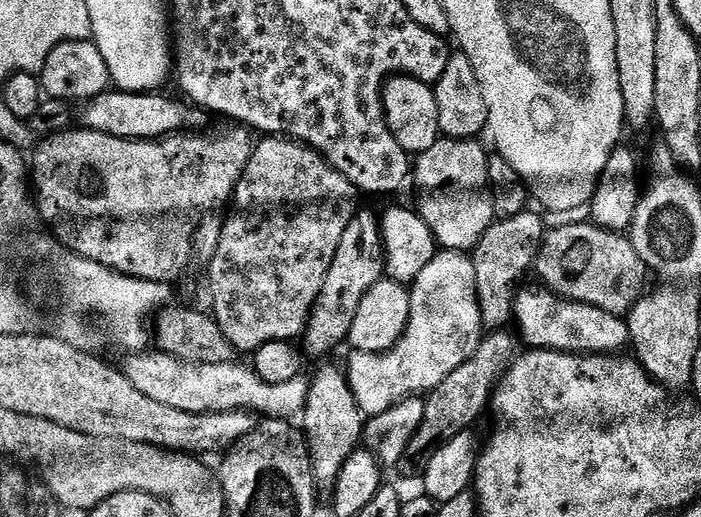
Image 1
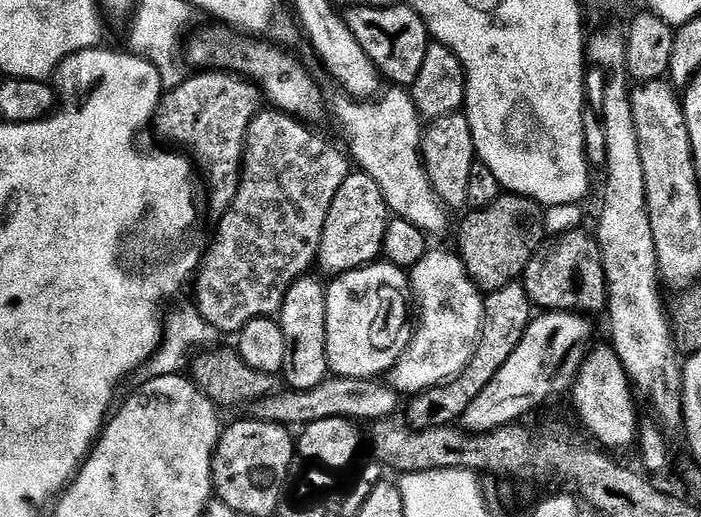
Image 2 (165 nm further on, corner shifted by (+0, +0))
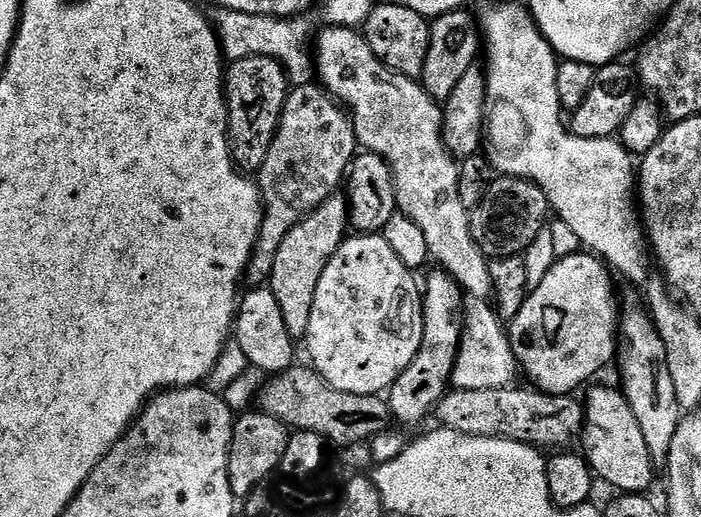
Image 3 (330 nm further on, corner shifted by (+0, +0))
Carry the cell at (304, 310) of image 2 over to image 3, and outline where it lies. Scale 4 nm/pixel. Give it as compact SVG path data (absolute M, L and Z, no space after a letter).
M333 194L326 198L326 202L322 202L322 206L298 221L294 230L282 238L278 254L274 254L270 287L274 298L278 298L282 322L293 341L303 341L308 335L310 310L314 304L314 290L318 290L318 278L322 278L326 262L330 262L338 246L346 239L349 228L347 195Z

